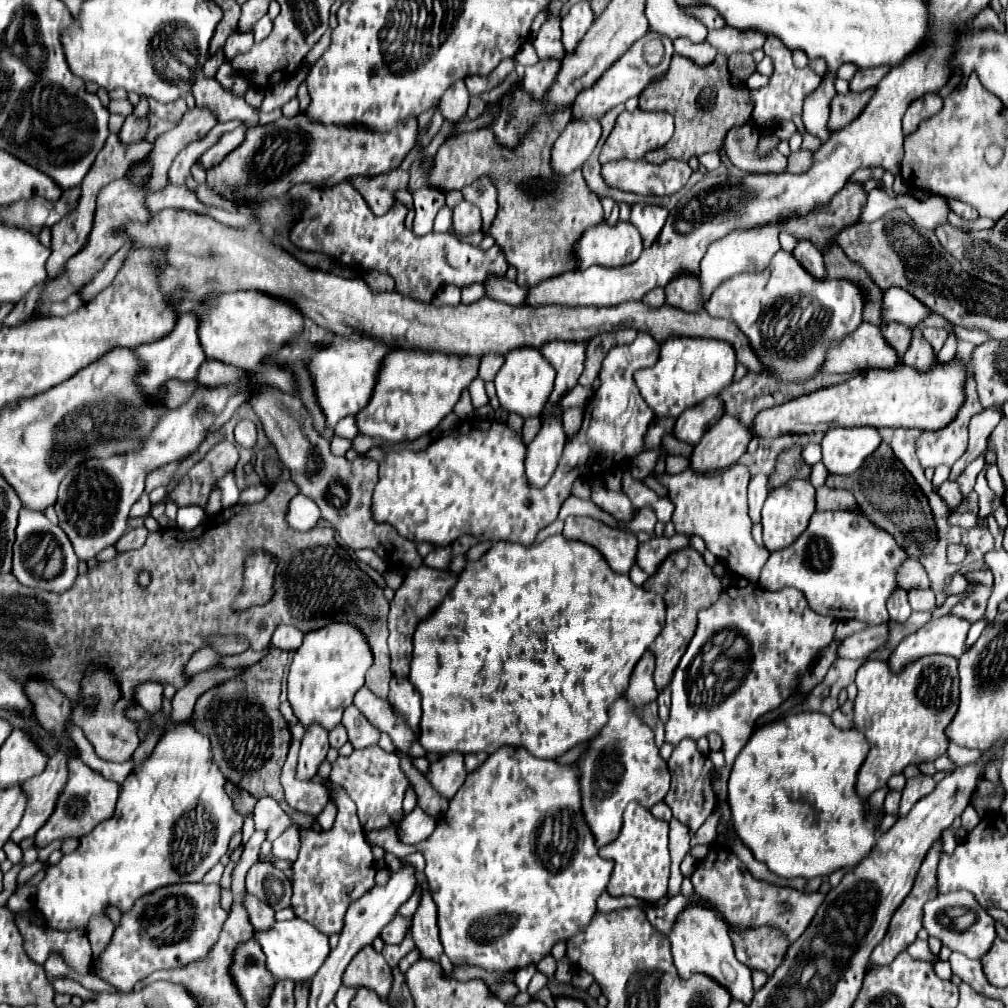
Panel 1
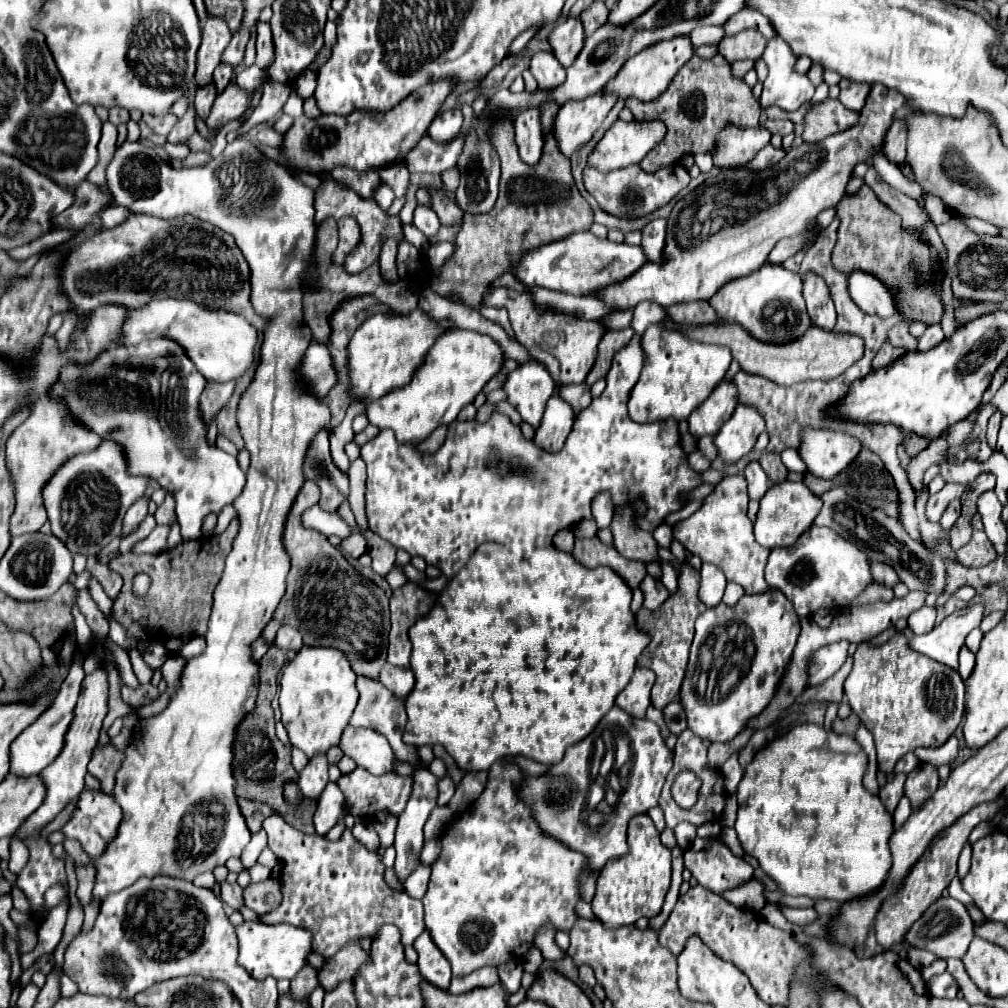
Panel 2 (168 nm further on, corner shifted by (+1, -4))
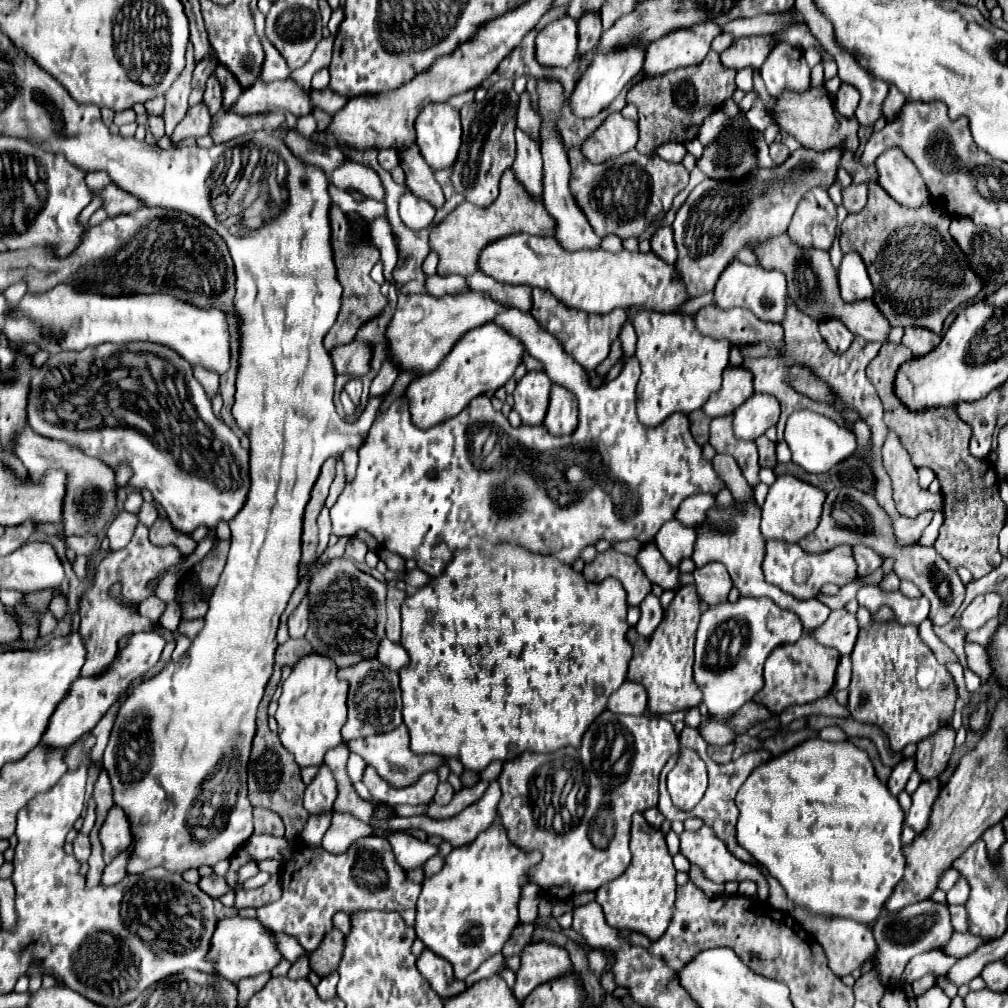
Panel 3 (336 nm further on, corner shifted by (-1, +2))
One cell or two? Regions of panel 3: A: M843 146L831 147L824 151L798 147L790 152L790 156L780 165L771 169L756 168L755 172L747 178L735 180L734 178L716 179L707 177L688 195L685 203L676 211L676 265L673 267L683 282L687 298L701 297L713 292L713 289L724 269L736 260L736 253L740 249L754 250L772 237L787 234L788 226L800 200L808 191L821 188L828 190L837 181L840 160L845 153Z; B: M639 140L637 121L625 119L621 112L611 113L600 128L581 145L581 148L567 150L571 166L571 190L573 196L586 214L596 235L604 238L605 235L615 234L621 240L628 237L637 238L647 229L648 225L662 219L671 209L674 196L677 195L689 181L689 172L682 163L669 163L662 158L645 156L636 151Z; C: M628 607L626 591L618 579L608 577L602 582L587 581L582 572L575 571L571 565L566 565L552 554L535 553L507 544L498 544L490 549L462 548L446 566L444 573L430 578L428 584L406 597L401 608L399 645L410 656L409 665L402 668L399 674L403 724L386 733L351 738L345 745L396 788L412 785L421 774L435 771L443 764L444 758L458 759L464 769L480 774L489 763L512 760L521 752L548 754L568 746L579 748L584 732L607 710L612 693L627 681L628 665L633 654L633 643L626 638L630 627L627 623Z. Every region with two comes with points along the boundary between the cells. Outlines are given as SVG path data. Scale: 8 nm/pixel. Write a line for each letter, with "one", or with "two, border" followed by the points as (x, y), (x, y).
A: one
B: two, border (581, 148), (581, 152), (595, 163), (603, 162), (631, 148), (635, 148)
C: two, border (403, 724), (407, 729), (409, 748), (414, 753), (435, 753), (443, 758)

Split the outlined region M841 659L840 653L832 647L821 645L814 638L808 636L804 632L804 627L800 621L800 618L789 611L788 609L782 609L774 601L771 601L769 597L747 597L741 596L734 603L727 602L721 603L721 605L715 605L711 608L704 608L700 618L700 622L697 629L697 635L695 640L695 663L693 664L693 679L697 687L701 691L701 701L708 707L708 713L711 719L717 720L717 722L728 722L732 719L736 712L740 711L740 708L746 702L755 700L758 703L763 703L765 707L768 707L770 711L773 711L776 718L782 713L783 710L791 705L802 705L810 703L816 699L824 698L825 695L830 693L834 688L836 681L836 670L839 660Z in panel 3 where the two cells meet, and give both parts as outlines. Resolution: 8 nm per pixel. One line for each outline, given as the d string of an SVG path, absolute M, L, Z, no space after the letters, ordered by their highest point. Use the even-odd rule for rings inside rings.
M741 596L734 603L704 608L695 640L693 679L701 691L701 701L708 707L711 719L718 723L728 722L746 702L753 700L763 687L763 667L768 656L782 644L796 643L805 633L796 613L780 608L769 597Z
M805 633L796 643L782 644L768 656L763 667L763 687L753 700L763 703L777 718L791 705L802 705L824 698L834 688L840 659L840 653L835 648L821 645Z

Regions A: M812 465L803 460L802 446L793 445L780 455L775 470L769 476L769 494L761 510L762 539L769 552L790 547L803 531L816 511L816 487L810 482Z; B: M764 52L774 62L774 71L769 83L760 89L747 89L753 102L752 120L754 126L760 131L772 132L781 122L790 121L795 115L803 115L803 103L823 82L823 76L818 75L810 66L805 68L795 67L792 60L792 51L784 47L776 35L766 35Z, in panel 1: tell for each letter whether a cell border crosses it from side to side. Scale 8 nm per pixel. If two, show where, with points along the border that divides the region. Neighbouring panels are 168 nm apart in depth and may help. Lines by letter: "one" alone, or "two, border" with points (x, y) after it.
A: two, border (809, 481), (794, 478), (770, 489)
B: one

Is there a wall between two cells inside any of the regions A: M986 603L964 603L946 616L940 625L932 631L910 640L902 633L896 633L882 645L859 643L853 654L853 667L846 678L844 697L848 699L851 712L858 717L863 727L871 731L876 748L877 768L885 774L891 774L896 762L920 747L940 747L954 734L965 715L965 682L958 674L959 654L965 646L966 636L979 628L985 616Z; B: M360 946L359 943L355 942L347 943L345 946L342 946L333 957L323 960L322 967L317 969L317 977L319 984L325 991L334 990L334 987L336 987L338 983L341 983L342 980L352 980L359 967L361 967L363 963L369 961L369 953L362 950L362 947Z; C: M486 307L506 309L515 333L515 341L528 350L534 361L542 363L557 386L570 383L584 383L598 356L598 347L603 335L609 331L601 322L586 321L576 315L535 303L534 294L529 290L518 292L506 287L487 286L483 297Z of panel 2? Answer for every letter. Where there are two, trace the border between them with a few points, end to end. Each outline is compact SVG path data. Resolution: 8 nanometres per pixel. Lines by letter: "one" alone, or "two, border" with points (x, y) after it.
A: two, border (909, 640), (908, 644), (915, 650), (956, 670)
B: one
C: one

